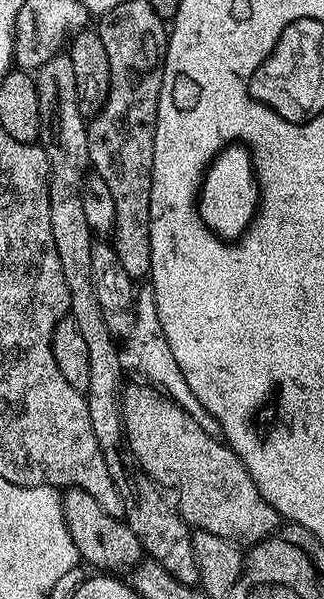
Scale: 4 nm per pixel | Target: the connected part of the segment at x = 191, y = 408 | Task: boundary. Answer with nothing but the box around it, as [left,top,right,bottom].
[120,294,221,436]

